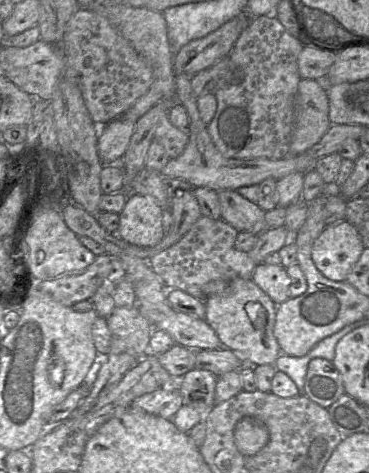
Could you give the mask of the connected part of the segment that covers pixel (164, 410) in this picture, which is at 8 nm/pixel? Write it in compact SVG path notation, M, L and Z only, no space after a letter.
M158 389L136 398L130 409L172 420L182 405L183 399L178 389Z

